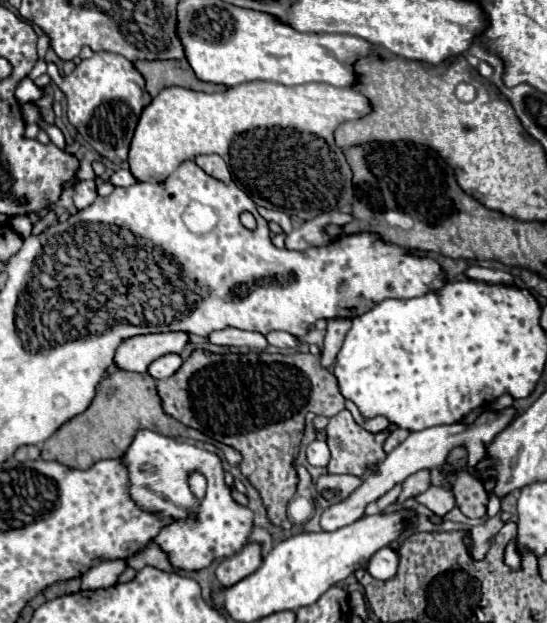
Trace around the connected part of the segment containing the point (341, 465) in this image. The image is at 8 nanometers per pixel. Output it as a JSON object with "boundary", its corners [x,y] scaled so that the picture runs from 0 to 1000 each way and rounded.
{"boundary":[[[625,658],[622,665],[603,671],[603,681],[596,687],[600,700],[600,716],[607,726],[607,738],[600,745],[603,761],[644,761],[644,764],[662,764],[673,751],[687,748],[702,735],[702,703],[706,697],[676,697],[662,684],[654,684],[636,658]]]}

